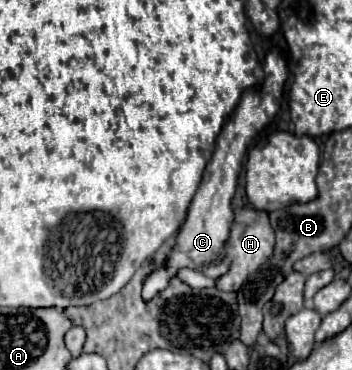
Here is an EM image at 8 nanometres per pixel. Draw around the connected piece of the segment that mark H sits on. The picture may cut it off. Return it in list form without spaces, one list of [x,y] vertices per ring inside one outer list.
[[[240,207],[234,209],[234,221],[230,227],[230,237],[224,247],[224,257],[230,259],[228,273],[216,279],[216,289],[220,291],[238,291],[240,285],[246,281],[246,275],[256,271],[274,251],[274,231],[268,223],[266,211],[258,211],[254,207]]]

